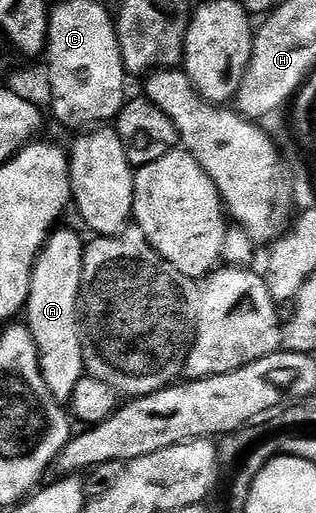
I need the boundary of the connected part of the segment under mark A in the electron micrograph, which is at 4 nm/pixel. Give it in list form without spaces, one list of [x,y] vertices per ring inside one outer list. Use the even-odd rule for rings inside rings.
[[[55,228],[46,240],[46,246],[38,252],[24,310],[24,324],[29,327],[38,348],[40,371],[44,375],[44,383],[48,383],[48,391],[52,391],[59,403],[66,403],[76,391],[76,383],[80,383],[86,373],[78,315],[86,245],[76,230],[62,228]]]

